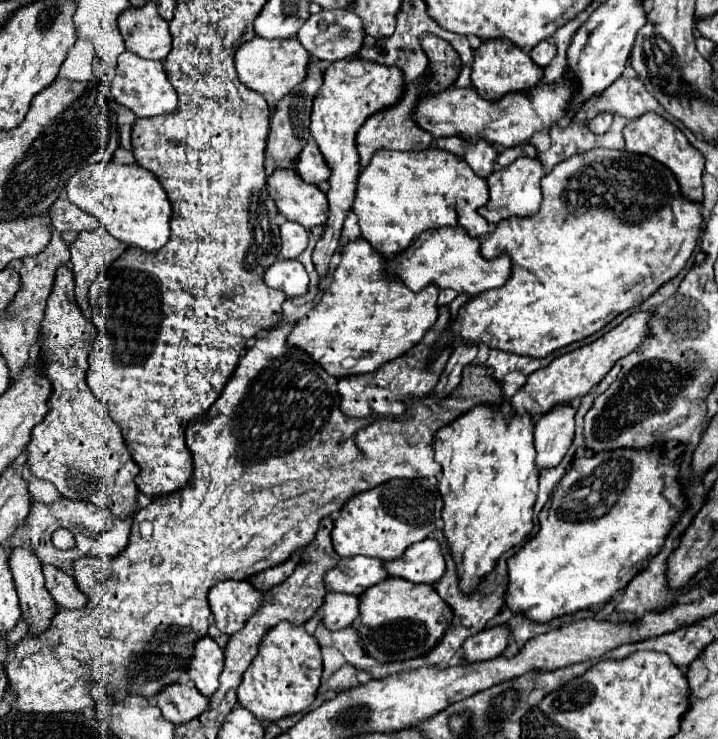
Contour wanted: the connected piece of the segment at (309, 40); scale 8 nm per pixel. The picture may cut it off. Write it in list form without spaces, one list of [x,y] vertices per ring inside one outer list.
[[[323,10],[319,14],[311,14],[297,32],[297,40],[301,42],[301,46],[311,56],[327,62],[353,58],[361,50],[363,38],[365,38],[363,24],[359,22],[357,14],[353,14],[351,10]]]

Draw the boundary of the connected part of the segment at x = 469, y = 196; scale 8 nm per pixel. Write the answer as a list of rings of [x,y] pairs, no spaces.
[[[445,150],[421,152],[375,152],[369,166],[361,170],[353,212],[359,216],[361,236],[383,258],[393,258],[419,238],[421,232],[441,226],[461,226],[471,238],[487,234],[489,222],[477,212],[487,204],[487,182],[467,162]]]

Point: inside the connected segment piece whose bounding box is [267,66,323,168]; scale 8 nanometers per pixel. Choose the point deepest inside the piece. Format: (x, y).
(289, 133)

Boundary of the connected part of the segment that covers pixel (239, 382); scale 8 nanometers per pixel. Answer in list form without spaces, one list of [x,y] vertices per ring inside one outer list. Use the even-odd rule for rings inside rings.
[[[287,324],[283,328],[273,328],[265,338],[259,338],[255,342],[255,346],[241,358],[237,370],[233,372],[231,380],[227,382],[227,386],[221,392],[221,398],[215,402],[215,406],[211,406],[207,410],[207,414],[203,418],[195,418],[191,420],[191,424],[185,430],[185,438],[187,438],[187,448],[193,456],[193,476],[189,480],[189,488],[183,486],[179,492],[175,494],[167,494],[167,496],[159,496],[151,502],[151,506],[145,506],[141,510],[135,512],[133,516],[133,528],[131,528],[131,536],[129,536],[129,546],[123,550],[123,554],[119,554],[113,560],[101,560],[101,558],[81,558],[75,562],[73,570],[75,570],[75,582],[79,586],[79,590],[89,598],[87,606],[81,610],[67,610],[61,608],[61,612],[57,612],[49,624],[49,628],[39,634],[39,636],[25,636],[17,648],[13,658],[7,660],[5,670],[7,670],[7,678],[9,678],[9,686],[15,690],[15,708],[23,710],[23,712],[43,712],[43,714],[55,714],[55,712],[79,712],[83,708],[93,708],[95,702],[89,694],[89,690],[85,688],[85,684],[89,680],[93,682],[103,682],[105,688],[109,690],[109,694],[115,700],[123,700],[125,694],[143,694],[145,698],[151,698],[155,694],[159,694],[159,690],[163,690],[163,686],[171,684],[171,682],[187,682],[187,668],[185,662],[187,658],[191,658],[193,654],[193,642],[197,642],[197,638],[203,638],[207,634],[207,626],[209,626],[209,616],[211,610],[207,606],[207,592],[209,588],[213,588],[217,582],[223,580],[247,580],[251,574],[257,574],[261,570],[267,570],[271,566],[277,566],[281,562],[285,562],[287,558],[291,558],[291,554],[295,554],[299,548],[307,546],[317,532],[317,524],[321,518],[329,516],[329,514],[337,514],[343,504],[361,492],[367,492],[387,480],[393,478],[429,478],[429,476],[437,476],[441,472],[439,464],[433,460],[433,442],[435,442],[435,434],[439,428],[451,424],[455,418],[459,418],[461,414],[465,414],[467,410],[471,410],[473,406],[479,404],[489,404],[493,408],[499,408],[503,402],[503,392],[499,382],[489,374],[489,370],[485,366],[473,366],[469,364],[463,370],[463,380],[461,384],[455,388],[455,392],[445,398],[445,400],[435,400],[433,396],[425,396],[417,402],[407,402],[407,412],[399,418],[349,418],[345,414],[341,414],[339,410],[339,392],[337,392],[337,378],[327,376],[327,372],[321,370],[321,366],[315,366],[315,362],[311,362],[311,358],[307,358],[307,354],[303,354],[301,350],[293,350],[291,346],[287,346],[287,334],[291,332],[293,324]],[[143,520],[153,522],[153,534],[149,536],[149,540],[143,540],[139,536],[139,524]]]

